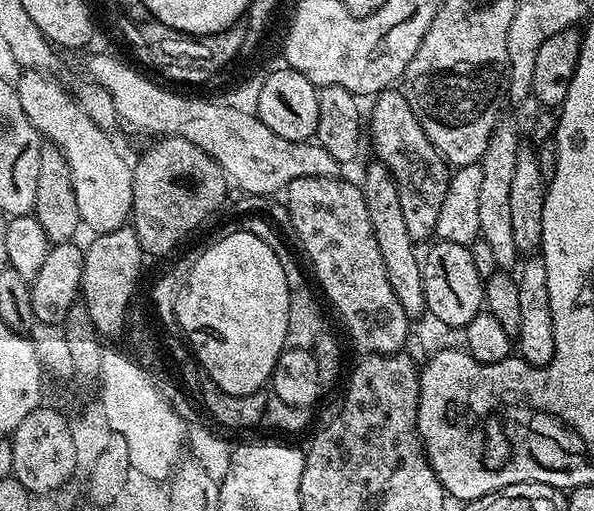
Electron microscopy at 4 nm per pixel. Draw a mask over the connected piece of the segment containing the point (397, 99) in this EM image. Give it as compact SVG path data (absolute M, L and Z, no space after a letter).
M389 89L375 96L372 107L372 127L376 130L376 136L372 143L380 150L379 158L390 169L390 173L396 178L398 185L398 197L402 201L402 217L406 217L406 229L413 241L420 239L431 240L436 233L438 212L442 209L442 201L446 198L446 189L450 178L449 164L438 153L438 149L426 137L422 125L418 125L418 117L410 109L403 90Z

